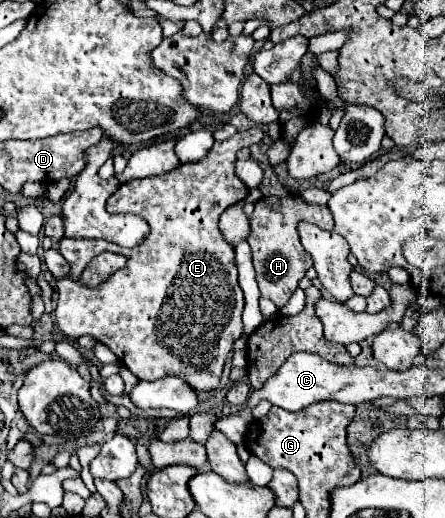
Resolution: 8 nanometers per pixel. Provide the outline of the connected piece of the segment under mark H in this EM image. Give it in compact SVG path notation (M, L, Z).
M262 197L254 205L254 215L250 219L252 233L248 243L252 247L252 259L256 269L256 281L260 287L260 295L270 299L278 309L288 303L292 293L298 287L298 281L304 277L306 269L312 265L310 255L304 251L298 237L298 223L310 221L322 229L332 229L334 219L328 207L318 207L304 203L298 197Z

